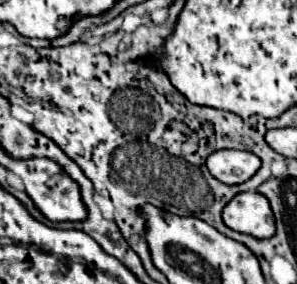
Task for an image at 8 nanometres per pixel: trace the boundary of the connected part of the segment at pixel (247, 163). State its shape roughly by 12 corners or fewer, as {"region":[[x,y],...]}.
{"region":[[219,149],[207,169],[225,185],[251,179],[261,159],[249,151]]}

